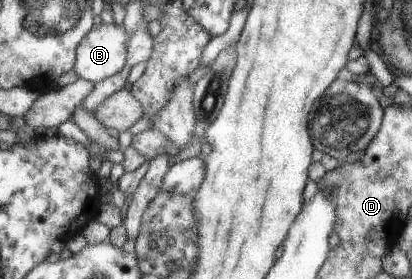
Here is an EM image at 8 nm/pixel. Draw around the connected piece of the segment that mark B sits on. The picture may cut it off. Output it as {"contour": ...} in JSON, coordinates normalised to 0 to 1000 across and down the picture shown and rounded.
{"contour":[[[277,79],[228,90],[187,165],[184,215],[177,229],[187,283],[218,290],[223,301],[257,287],[277,262],[289,262],[303,237],[311,201],[313,125],[299,90]]]}

